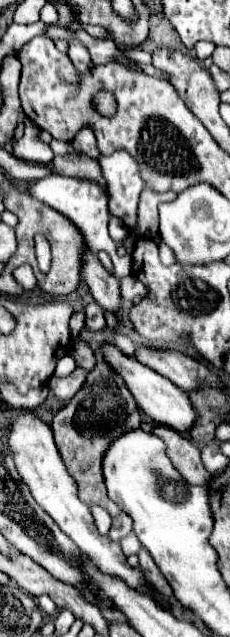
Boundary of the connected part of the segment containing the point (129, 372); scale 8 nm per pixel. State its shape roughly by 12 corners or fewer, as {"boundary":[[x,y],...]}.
{"boundary":[[112,345],[104,359],[148,417],[178,433],[198,419],[186,391]]}

